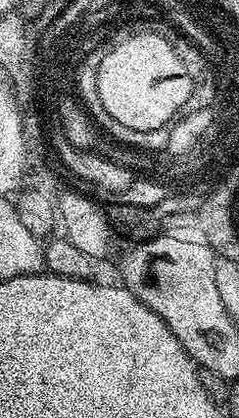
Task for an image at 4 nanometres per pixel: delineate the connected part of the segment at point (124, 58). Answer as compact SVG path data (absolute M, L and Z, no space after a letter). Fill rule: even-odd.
M139 37L128 40L121 48L116 48L108 60L104 60L104 68L98 68L102 94L105 95L106 114L110 118L118 118L122 126L130 126L132 130L164 130L181 115L184 103L189 103L190 97L186 94L186 77L184 68L172 52L168 52L167 45L157 37Z

